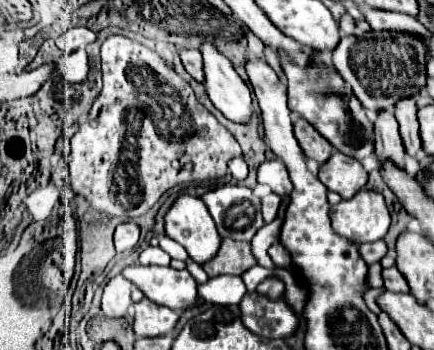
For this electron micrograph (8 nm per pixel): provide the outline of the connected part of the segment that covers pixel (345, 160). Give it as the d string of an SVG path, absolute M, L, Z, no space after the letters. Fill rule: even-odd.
M332 153L332 157L320 165L318 179L334 193L338 193L342 199L350 199L354 193L358 193L366 181L368 173L364 167L342 153Z

